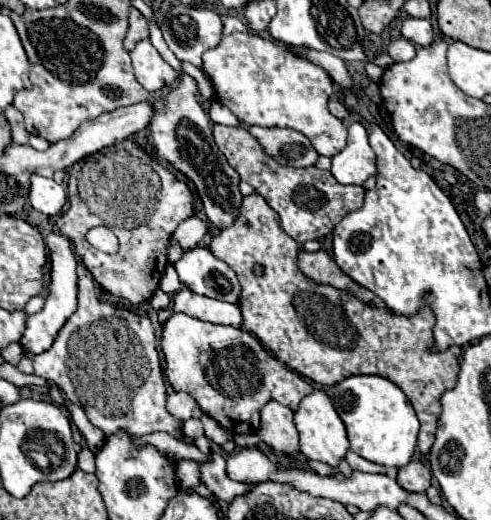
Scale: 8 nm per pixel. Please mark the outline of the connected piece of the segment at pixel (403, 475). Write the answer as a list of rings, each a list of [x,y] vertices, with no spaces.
[[[409,462],[399,468],[397,484],[407,492],[425,492],[431,486],[431,472],[421,462]]]

